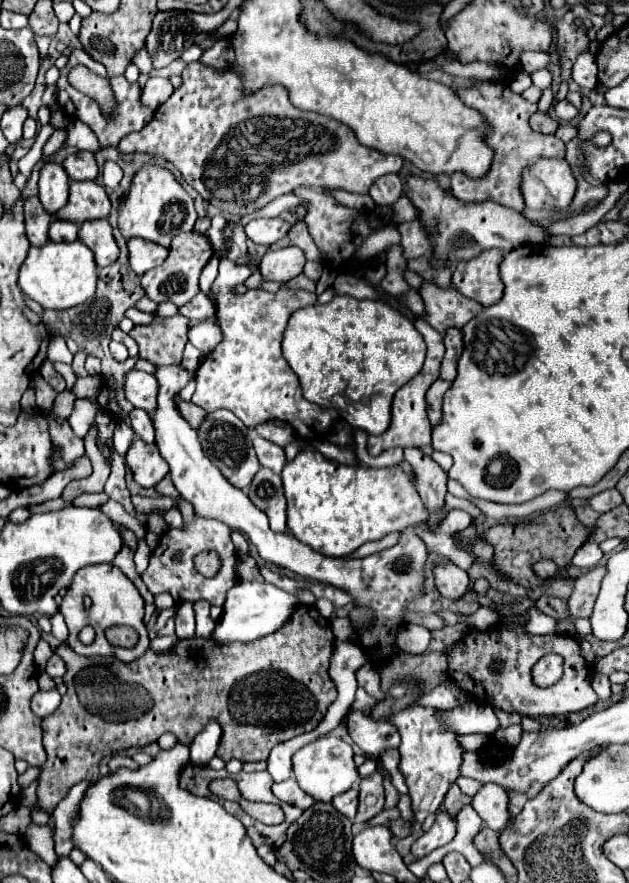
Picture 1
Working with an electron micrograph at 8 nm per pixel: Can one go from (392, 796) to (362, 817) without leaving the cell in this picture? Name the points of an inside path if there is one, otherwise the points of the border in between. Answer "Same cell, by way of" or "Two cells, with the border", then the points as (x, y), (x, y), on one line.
Two cells, with the border (384, 775), (384, 810)

